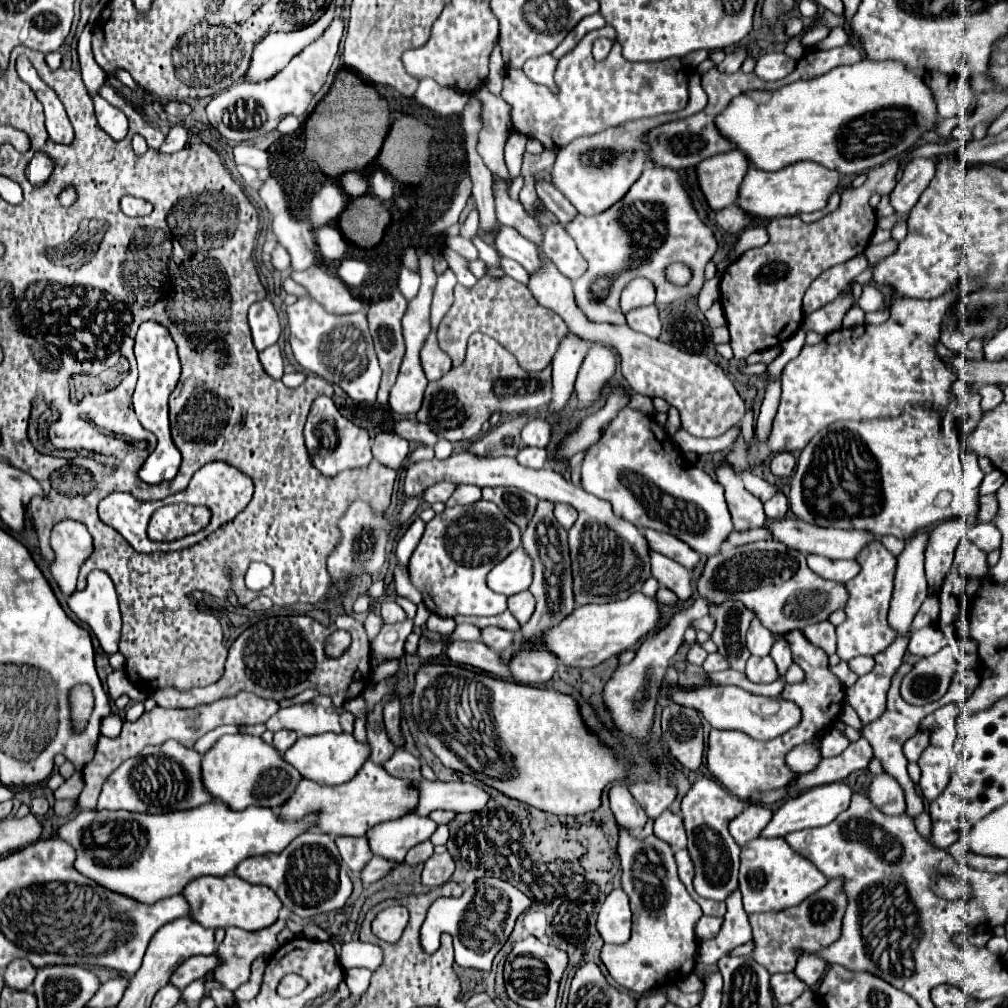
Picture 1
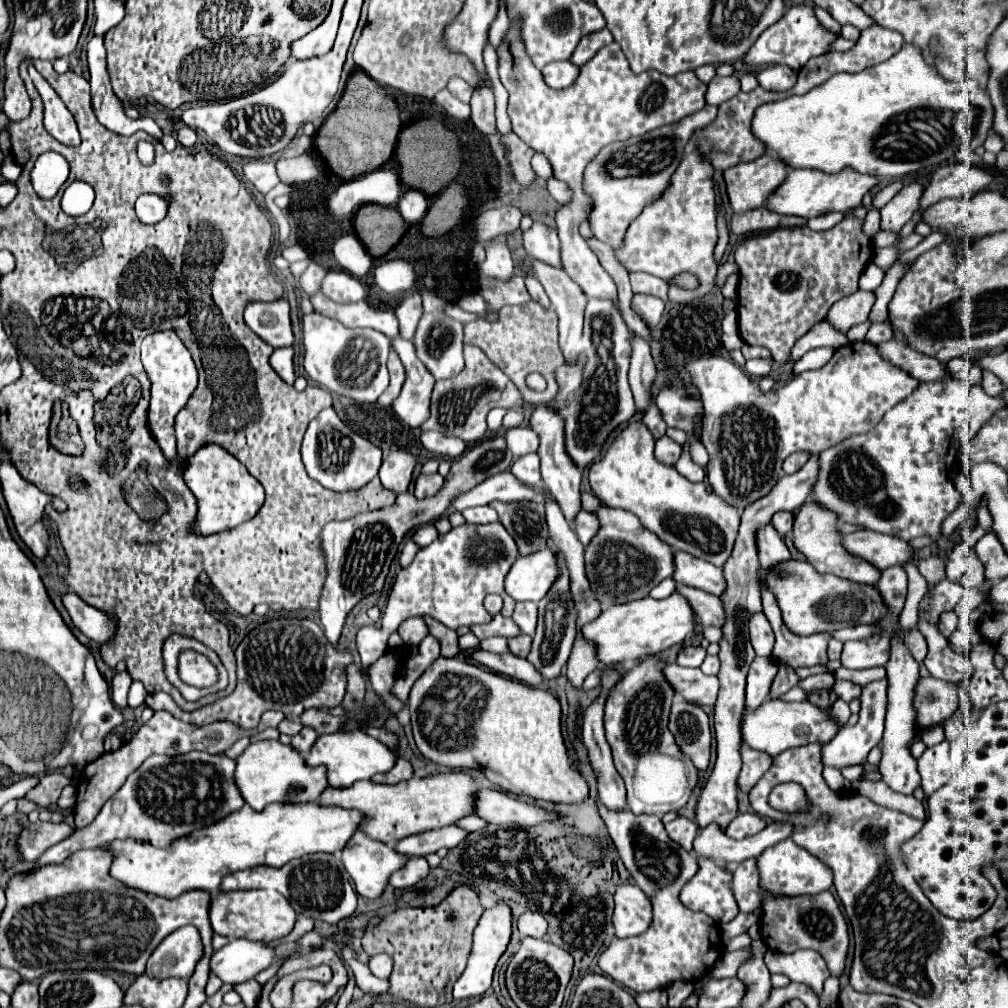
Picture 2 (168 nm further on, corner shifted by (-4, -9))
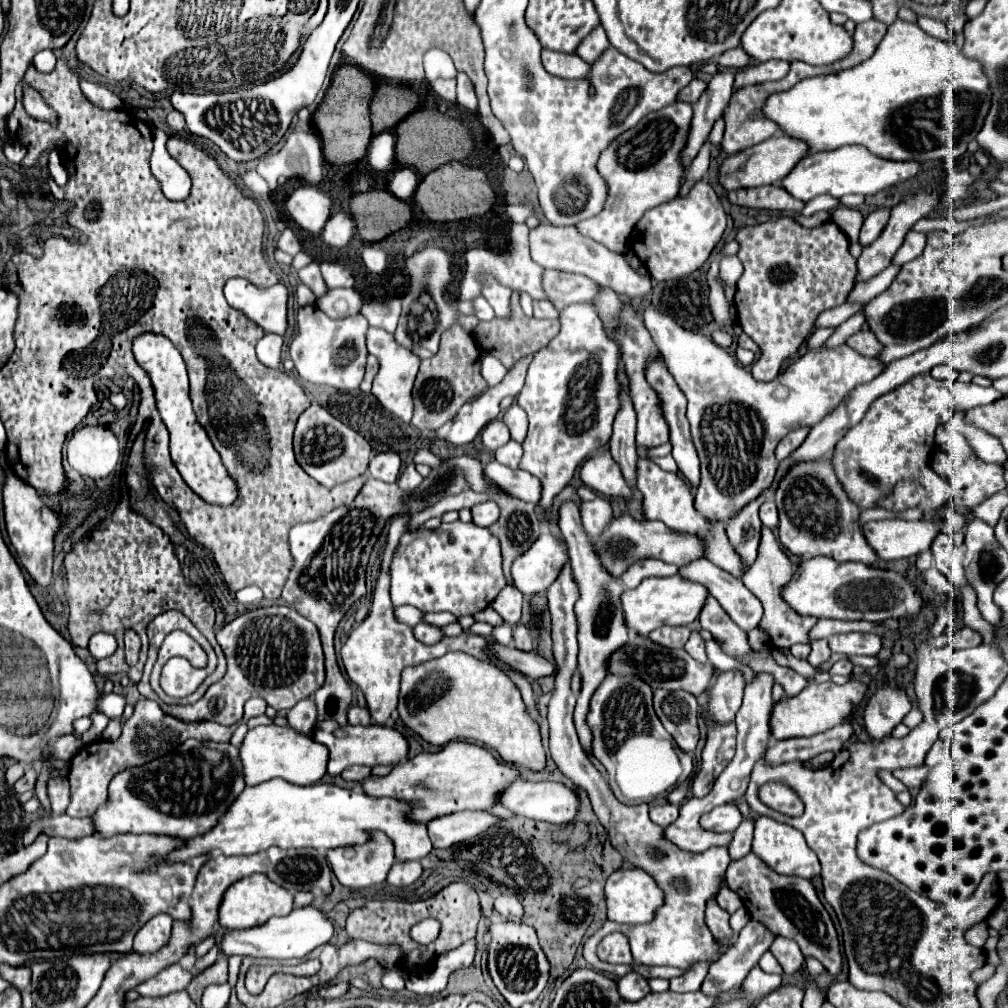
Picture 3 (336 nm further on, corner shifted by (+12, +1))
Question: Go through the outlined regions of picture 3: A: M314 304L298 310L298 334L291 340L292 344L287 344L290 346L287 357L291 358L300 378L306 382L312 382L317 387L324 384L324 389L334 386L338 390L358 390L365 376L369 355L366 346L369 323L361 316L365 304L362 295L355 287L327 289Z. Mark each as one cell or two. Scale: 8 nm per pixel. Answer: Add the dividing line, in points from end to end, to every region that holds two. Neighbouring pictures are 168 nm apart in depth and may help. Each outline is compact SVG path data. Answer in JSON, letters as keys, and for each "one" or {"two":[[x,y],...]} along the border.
{"A":{"two":[[315,306],[332,318],[342,318],[354,314],[360,315]]}}

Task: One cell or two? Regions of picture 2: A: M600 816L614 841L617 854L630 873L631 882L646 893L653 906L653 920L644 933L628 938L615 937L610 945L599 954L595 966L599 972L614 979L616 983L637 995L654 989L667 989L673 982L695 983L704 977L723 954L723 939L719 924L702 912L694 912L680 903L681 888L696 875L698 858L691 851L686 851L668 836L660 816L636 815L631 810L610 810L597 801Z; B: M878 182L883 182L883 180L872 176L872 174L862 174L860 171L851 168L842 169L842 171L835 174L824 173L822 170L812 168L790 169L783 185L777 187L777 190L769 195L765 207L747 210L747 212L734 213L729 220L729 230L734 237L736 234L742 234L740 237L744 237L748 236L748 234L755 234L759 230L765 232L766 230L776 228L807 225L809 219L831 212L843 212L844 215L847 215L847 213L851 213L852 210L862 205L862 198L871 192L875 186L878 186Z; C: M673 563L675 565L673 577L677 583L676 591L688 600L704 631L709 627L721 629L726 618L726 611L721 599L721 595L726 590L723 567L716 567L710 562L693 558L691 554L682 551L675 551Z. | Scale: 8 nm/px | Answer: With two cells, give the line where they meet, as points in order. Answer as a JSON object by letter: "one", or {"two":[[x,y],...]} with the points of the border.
{"A":"one","B":{"two":[[765,207],[774,212],[809,218]]},"C":{"two":[[677,585],[696,587],[720,597]]}}

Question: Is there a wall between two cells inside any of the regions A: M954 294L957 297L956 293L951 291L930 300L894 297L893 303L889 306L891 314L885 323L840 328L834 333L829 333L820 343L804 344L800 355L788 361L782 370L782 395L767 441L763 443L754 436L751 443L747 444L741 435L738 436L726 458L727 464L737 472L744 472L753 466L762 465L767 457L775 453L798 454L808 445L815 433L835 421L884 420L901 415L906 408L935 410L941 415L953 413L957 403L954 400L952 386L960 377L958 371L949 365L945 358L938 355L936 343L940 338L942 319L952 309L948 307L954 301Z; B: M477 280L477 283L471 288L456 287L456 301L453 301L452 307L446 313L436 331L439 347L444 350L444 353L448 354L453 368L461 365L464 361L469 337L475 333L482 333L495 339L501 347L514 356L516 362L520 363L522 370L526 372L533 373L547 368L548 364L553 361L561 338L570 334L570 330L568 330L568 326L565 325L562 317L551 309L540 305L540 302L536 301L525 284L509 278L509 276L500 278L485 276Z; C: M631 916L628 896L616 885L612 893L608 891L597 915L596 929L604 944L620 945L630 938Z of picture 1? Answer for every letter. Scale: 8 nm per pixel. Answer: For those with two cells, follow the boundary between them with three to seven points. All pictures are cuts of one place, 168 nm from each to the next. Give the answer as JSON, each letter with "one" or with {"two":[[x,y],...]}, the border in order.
{"A":"one","B":"one","C":"one"}

